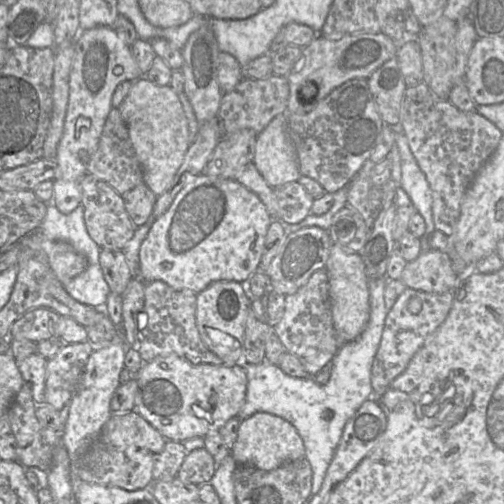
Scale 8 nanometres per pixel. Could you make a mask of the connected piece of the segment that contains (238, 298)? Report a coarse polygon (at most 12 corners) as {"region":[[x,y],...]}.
{"region":[[240,283],[196,294],[202,342],[226,366],[243,367],[250,300]]}

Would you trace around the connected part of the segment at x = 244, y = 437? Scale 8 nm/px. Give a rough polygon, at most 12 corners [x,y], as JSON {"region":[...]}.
{"region":[[259,412],[240,422],[231,455],[270,471],[304,458],[289,422]]}

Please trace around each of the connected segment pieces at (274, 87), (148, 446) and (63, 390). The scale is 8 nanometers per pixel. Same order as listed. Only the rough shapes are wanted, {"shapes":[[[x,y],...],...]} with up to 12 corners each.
{"shapes":[[[287,77],[242,79],[223,94],[222,138],[260,133],[287,112]],[[136,411],[114,413],[74,479],[150,488],[165,438]],[[64,344],[47,359],[46,403],[70,402],[93,350]]]}

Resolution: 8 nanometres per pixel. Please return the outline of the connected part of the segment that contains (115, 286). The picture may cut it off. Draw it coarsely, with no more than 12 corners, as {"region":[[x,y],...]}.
{"region":[[101,249],[110,291],[122,295],[133,278],[124,253]]}

